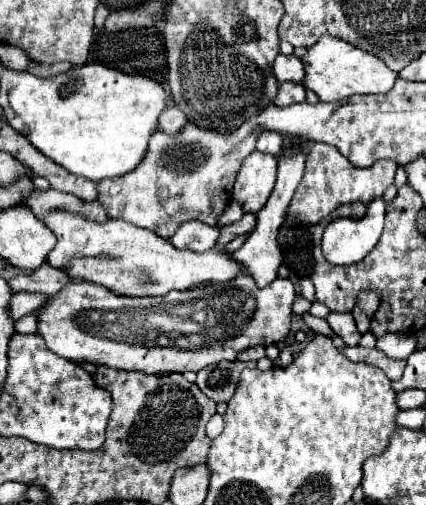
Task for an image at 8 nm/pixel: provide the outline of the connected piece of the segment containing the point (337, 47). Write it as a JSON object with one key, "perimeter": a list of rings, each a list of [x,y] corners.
{"perimeter":[[[331,36],[319,38],[319,42],[313,44],[303,56],[303,64],[303,86],[313,90],[321,102],[335,102],[341,98],[349,98],[353,94],[387,94],[397,80],[397,74],[389,70],[389,66],[383,60],[375,58],[373,54],[361,48],[355,48],[349,42]]]}

